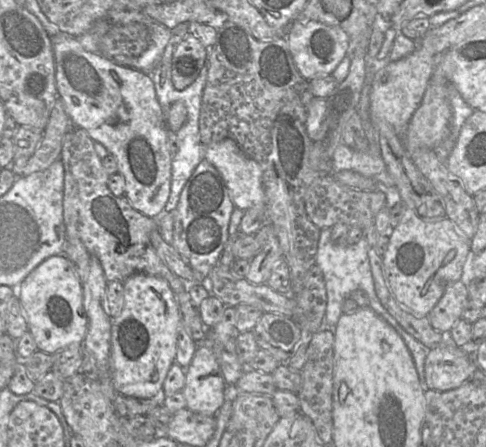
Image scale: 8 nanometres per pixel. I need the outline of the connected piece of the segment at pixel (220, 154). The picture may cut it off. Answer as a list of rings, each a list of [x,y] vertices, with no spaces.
[[[224,139],[220,142],[203,146],[203,158],[211,163],[221,175],[234,207],[246,211],[257,204],[266,204],[262,183],[262,169],[256,161],[242,152],[235,141]]]

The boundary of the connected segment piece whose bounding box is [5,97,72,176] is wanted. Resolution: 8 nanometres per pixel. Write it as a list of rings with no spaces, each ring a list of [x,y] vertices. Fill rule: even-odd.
[[[58,97],[53,104],[47,126],[43,131],[42,139],[34,153],[28,159],[26,165],[24,167],[19,167],[12,163],[10,167],[5,168],[11,168],[16,176],[26,176],[34,172],[47,169],[54,161],[60,159],[63,140],[71,125],[72,124],[69,115],[65,111],[65,105],[63,101]]]

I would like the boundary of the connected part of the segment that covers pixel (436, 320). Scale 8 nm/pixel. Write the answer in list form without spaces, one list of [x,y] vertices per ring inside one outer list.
[[[461,280],[449,284],[427,315],[432,327],[439,332],[449,333],[461,319],[468,297],[468,287]]]

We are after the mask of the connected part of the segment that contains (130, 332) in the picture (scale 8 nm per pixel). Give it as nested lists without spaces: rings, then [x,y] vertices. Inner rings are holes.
[[[135,273],[123,281],[124,305],[121,313],[111,319],[110,374],[118,394],[134,398],[163,398],[163,383],[175,362],[178,326],[182,321],[181,312],[173,290],[160,277]]]

